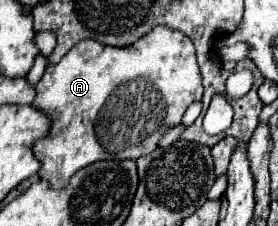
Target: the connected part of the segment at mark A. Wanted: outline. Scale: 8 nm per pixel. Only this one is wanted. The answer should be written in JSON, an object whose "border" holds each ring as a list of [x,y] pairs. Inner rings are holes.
{"border":[[[155,26],[135,44],[117,48],[105,46],[97,40],[83,40],[75,44],[59,64],[47,66],[43,78],[37,82],[35,102],[39,108],[53,114],[49,136],[35,142],[35,156],[41,160],[39,176],[53,188],[65,188],[69,178],[99,160],[137,160],[151,154],[159,140],[181,122],[187,106],[201,100],[201,72],[195,60],[195,46],[191,38],[169,26]]]}

